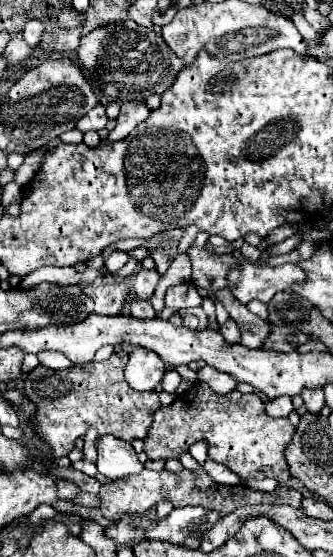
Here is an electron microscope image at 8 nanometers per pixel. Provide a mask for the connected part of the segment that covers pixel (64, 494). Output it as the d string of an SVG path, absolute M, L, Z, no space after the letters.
M58 480L58 496L62 500L72 500L76 494L80 494L80 490L76 490L76 486L72 486L72 482L60 482Z

